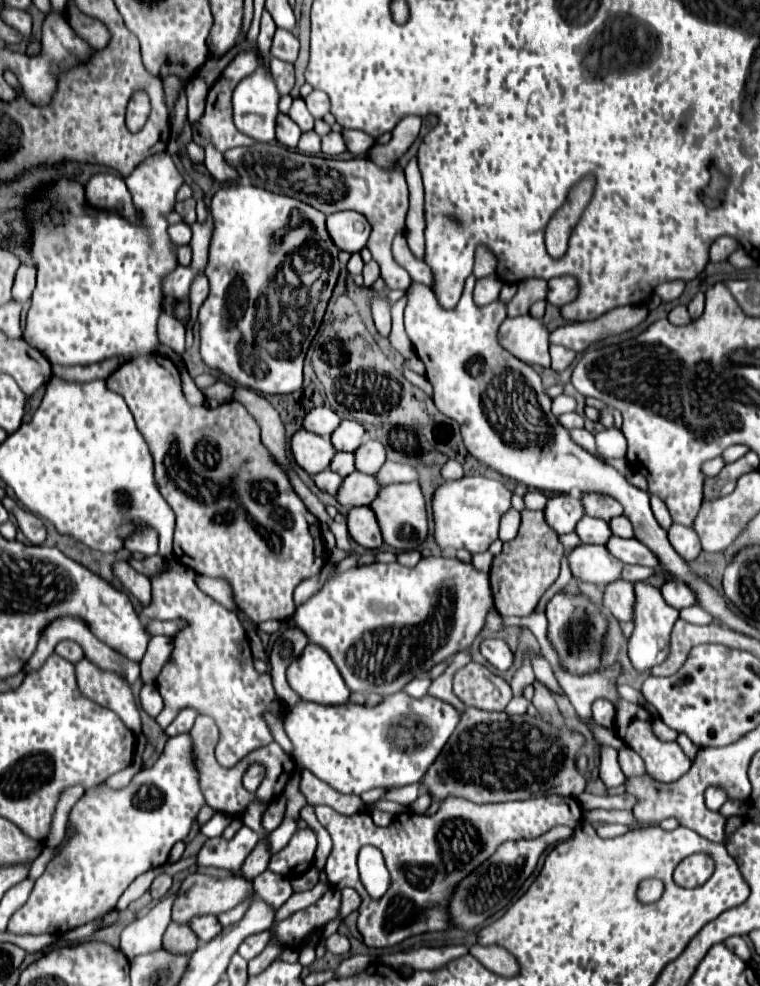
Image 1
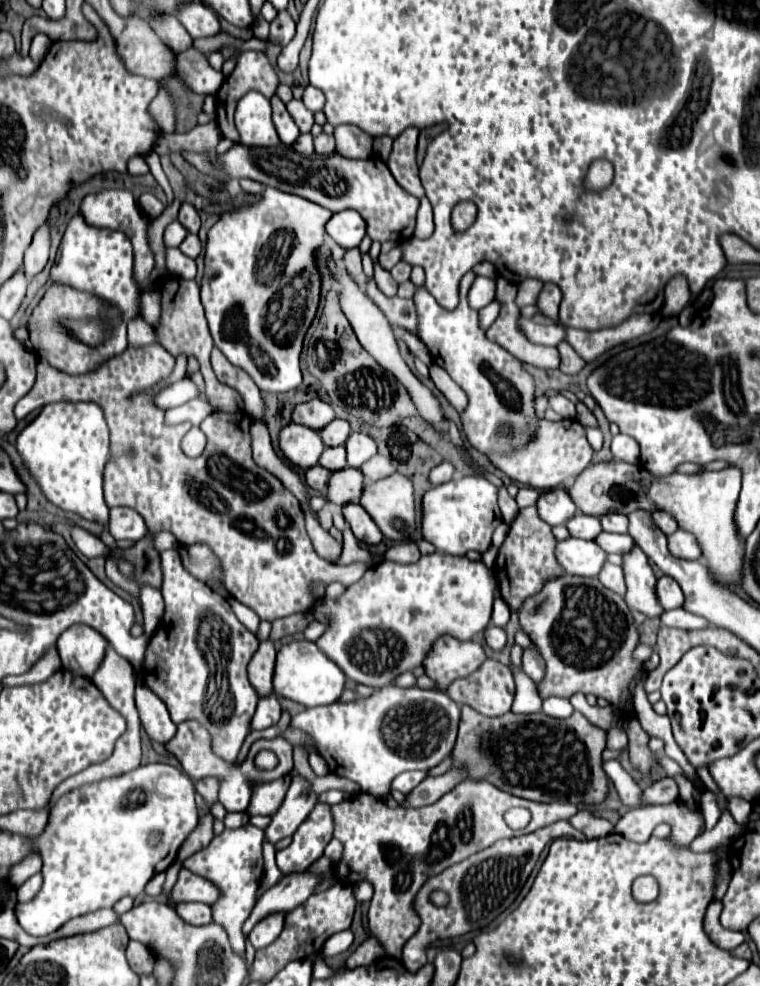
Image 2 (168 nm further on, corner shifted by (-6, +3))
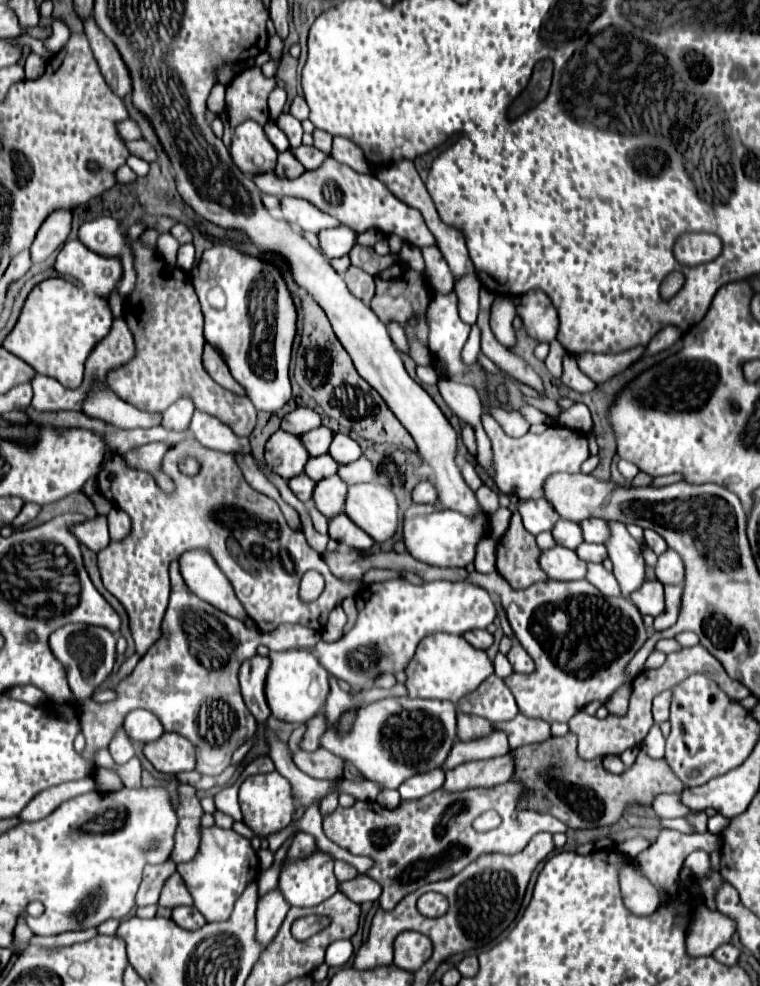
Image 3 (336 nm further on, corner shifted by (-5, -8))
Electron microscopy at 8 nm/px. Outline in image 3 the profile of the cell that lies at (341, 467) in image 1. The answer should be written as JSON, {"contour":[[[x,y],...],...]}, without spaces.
{"contour":[[[324,454],[324,456],[308,460],[308,468],[304,468],[304,474],[318,482],[322,478],[336,474],[336,470],[338,470],[338,462],[330,454]]]}

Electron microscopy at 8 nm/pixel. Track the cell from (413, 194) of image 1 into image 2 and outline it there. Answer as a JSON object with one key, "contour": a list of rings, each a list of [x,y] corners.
{"contour":[[[423,197],[419,211],[417,211],[417,227],[413,235],[419,239],[427,239],[431,233],[433,233],[433,211],[431,211],[429,199]]]}

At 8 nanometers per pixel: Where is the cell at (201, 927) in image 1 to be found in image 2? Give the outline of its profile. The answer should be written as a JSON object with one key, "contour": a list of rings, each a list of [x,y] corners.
{"contour":[[[177,903],[175,911],[189,925],[209,925],[209,923],[213,923],[213,909],[205,903]]]}

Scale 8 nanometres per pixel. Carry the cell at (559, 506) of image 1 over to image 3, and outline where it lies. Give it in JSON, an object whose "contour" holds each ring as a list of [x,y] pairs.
{"contour":[[[538,498],[538,500],[524,500],[518,504],[518,514],[522,516],[524,528],[530,534],[540,534],[546,530],[552,530],[552,526],[556,524],[556,520],[560,520],[560,516],[556,514],[556,510],[550,506],[548,500]]]}

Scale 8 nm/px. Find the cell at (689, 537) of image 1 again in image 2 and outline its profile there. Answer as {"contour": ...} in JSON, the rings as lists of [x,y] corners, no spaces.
{"contour":[[[677,529],[673,535],[669,535],[669,551],[681,559],[699,559],[701,557],[699,541],[689,531],[683,531],[683,529]]]}

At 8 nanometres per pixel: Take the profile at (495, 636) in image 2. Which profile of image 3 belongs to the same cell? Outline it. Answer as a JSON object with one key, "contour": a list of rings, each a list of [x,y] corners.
{"contour":[[[476,630],[476,632],[466,632],[464,638],[474,646],[474,648],[480,648],[480,650],[486,650],[490,648],[490,644],[494,642],[492,634],[488,634],[486,630]]]}

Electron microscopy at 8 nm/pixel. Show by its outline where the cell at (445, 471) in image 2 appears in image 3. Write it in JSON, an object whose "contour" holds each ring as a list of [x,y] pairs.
{"contour":[[[420,482],[414,492],[412,492],[412,500],[416,504],[434,504],[436,502],[436,490],[430,482]]]}

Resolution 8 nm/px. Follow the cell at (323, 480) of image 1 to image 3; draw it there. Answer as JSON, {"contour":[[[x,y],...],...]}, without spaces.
{"contour":[[[300,474],[300,476],[294,476],[292,480],[288,480],[288,486],[290,486],[290,490],[296,494],[298,500],[308,502],[308,500],[312,498],[312,492],[314,492],[316,482],[310,480],[306,474]]]}

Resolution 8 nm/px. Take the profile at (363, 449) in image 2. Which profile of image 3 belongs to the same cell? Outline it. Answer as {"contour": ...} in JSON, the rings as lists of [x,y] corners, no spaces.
{"contour":[[[336,432],[336,436],[332,438],[332,448],[328,448],[328,454],[334,456],[338,464],[348,464],[358,460],[362,456],[362,450],[350,436]]]}

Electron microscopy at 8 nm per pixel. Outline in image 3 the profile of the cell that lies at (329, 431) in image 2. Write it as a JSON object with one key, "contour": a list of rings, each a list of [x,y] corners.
{"contour":[[[322,426],[322,428],[314,428],[312,432],[306,432],[304,436],[300,436],[300,440],[304,440],[304,448],[308,448],[310,456],[320,456],[320,454],[328,452],[332,436],[334,436],[334,432],[328,430],[326,426]]]}

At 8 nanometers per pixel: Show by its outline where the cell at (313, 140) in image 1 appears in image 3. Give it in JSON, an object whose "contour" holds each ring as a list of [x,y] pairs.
{"contour":[[[286,150],[282,154],[278,154],[278,166],[274,168],[278,176],[288,176],[288,178],[296,178],[304,172],[304,166]]]}

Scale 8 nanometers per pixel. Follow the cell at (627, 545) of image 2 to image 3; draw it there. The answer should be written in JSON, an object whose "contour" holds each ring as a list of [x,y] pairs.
{"contour":[[[582,542],[580,548],[574,550],[580,560],[584,562],[602,562],[606,558],[606,548],[604,544],[588,544],[588,542]]]}

